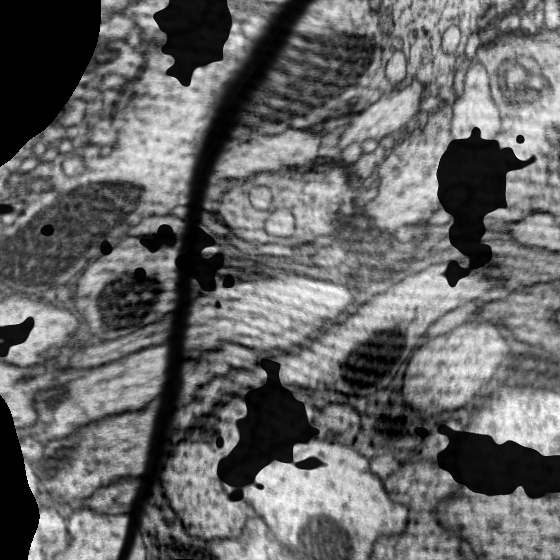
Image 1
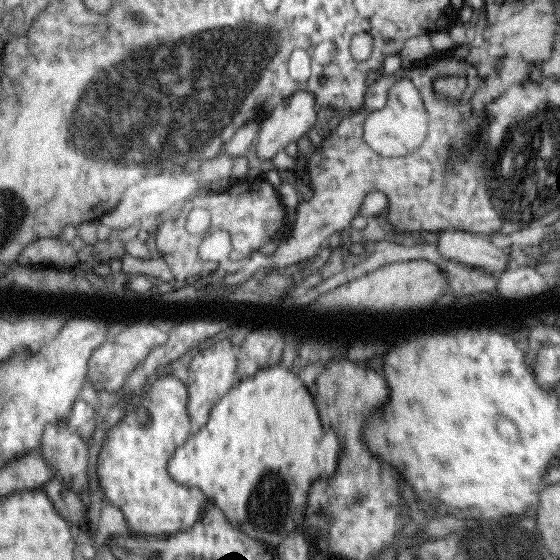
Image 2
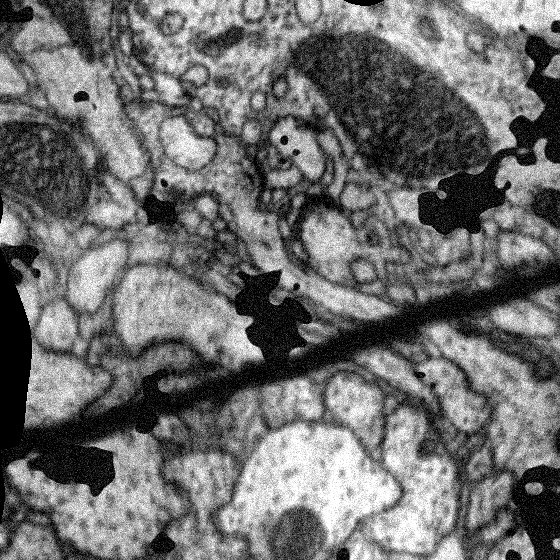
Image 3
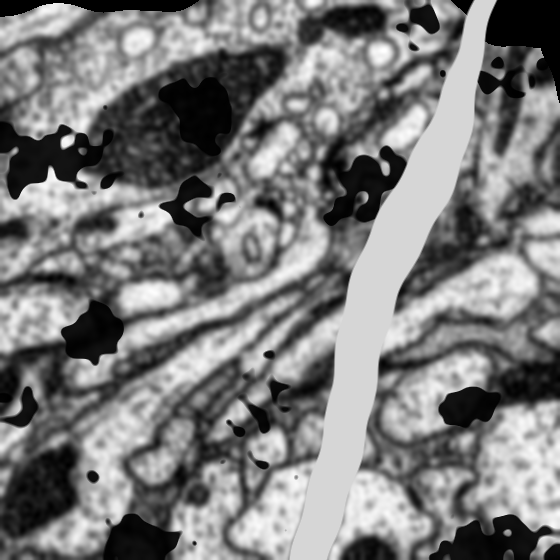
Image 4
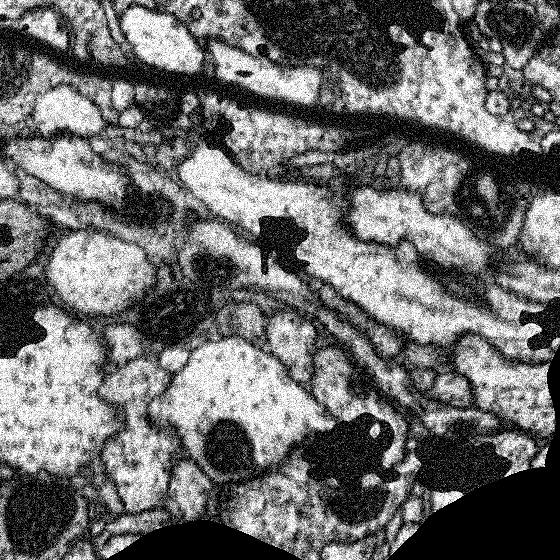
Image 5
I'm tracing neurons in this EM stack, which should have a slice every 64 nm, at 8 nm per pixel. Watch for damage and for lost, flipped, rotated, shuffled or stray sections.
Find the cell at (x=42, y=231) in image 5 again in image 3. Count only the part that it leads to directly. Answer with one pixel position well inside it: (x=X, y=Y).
(x=126, y=378)

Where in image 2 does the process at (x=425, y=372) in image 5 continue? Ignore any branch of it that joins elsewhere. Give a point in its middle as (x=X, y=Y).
(x=83, y=419)

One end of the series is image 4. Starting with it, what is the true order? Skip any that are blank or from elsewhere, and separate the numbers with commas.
4, 3, 2, 1, 5

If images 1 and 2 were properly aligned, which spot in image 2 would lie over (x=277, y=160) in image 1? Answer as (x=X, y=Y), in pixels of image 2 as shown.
(x=215, y=180)

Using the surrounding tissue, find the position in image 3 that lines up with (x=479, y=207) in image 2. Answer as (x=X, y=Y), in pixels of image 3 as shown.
(x=106, y=204)

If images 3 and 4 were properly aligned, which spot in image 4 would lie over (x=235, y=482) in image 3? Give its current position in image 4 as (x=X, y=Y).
(x=412, y=496)

